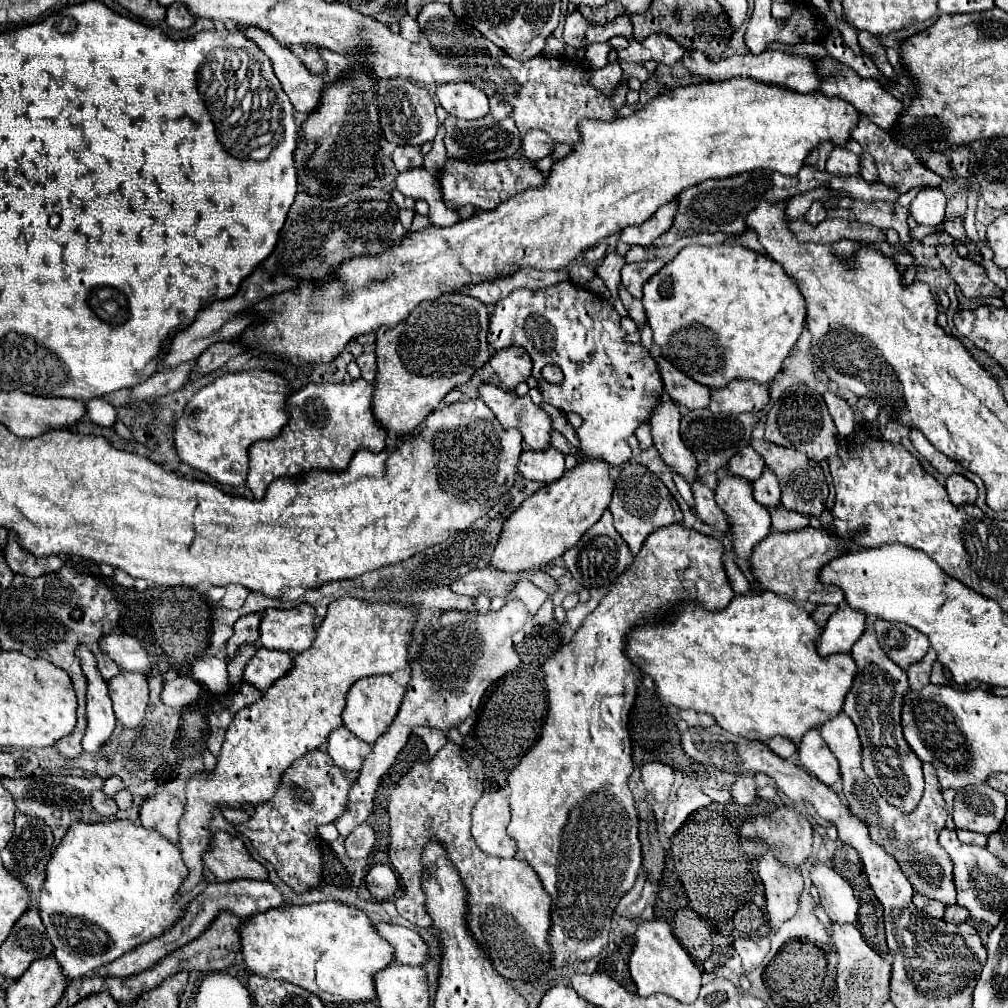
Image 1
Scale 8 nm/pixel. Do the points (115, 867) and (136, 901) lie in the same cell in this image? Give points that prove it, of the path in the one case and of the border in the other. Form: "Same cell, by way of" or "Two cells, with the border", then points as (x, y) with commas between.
Same cell, by way of (119, 885)

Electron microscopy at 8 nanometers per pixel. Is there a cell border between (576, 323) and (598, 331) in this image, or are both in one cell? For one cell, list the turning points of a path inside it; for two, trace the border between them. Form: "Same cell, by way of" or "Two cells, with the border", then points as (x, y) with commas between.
Same cell, by way of (583, 348), (590, 344), (592, 333)

